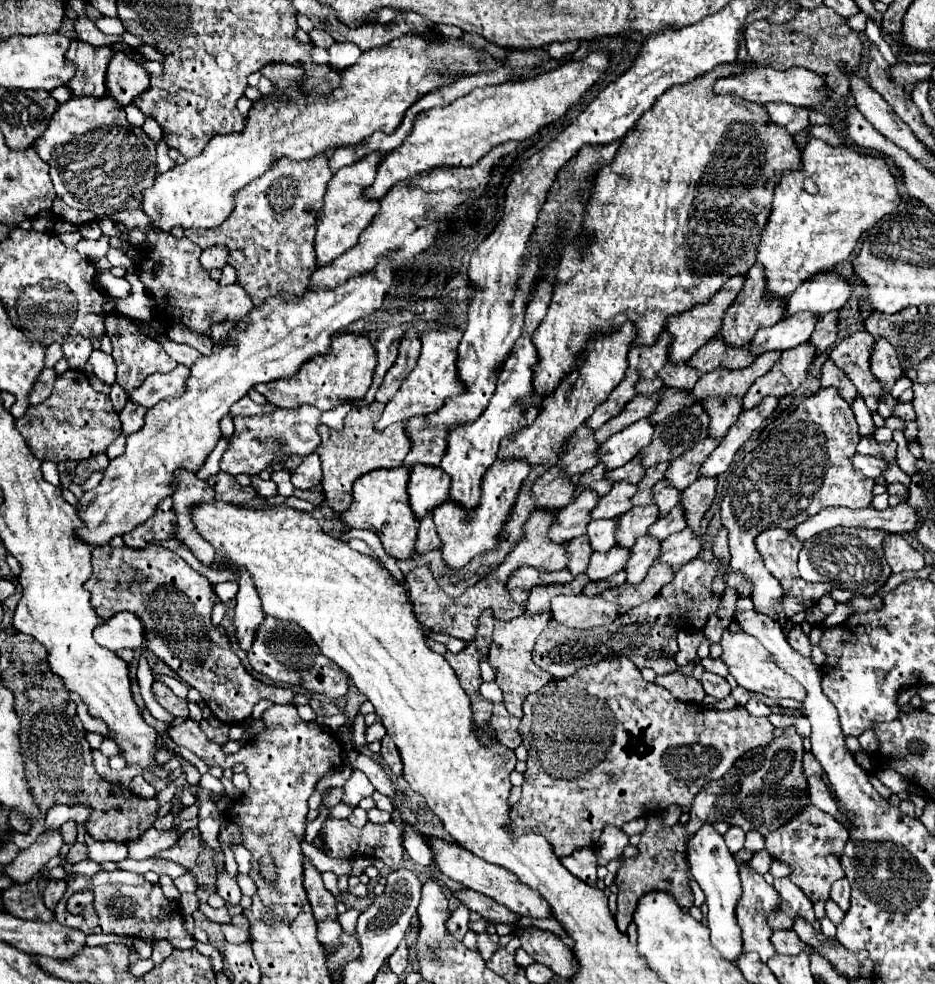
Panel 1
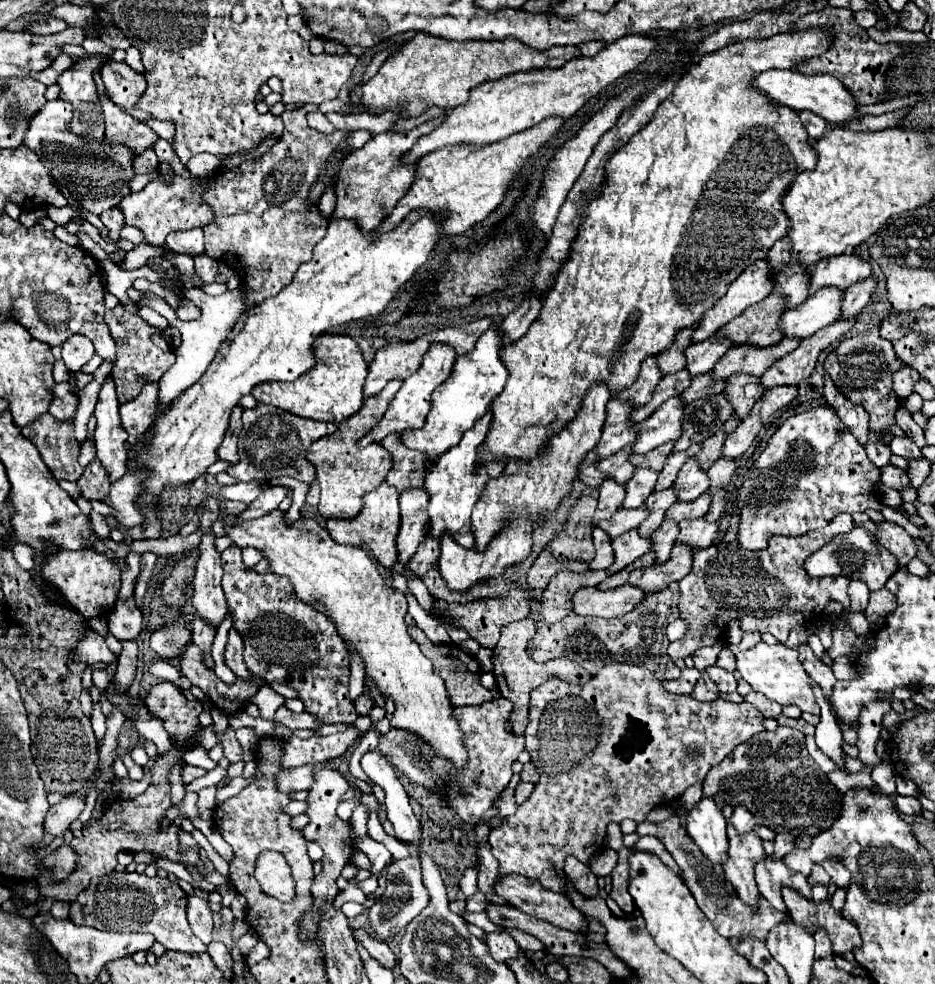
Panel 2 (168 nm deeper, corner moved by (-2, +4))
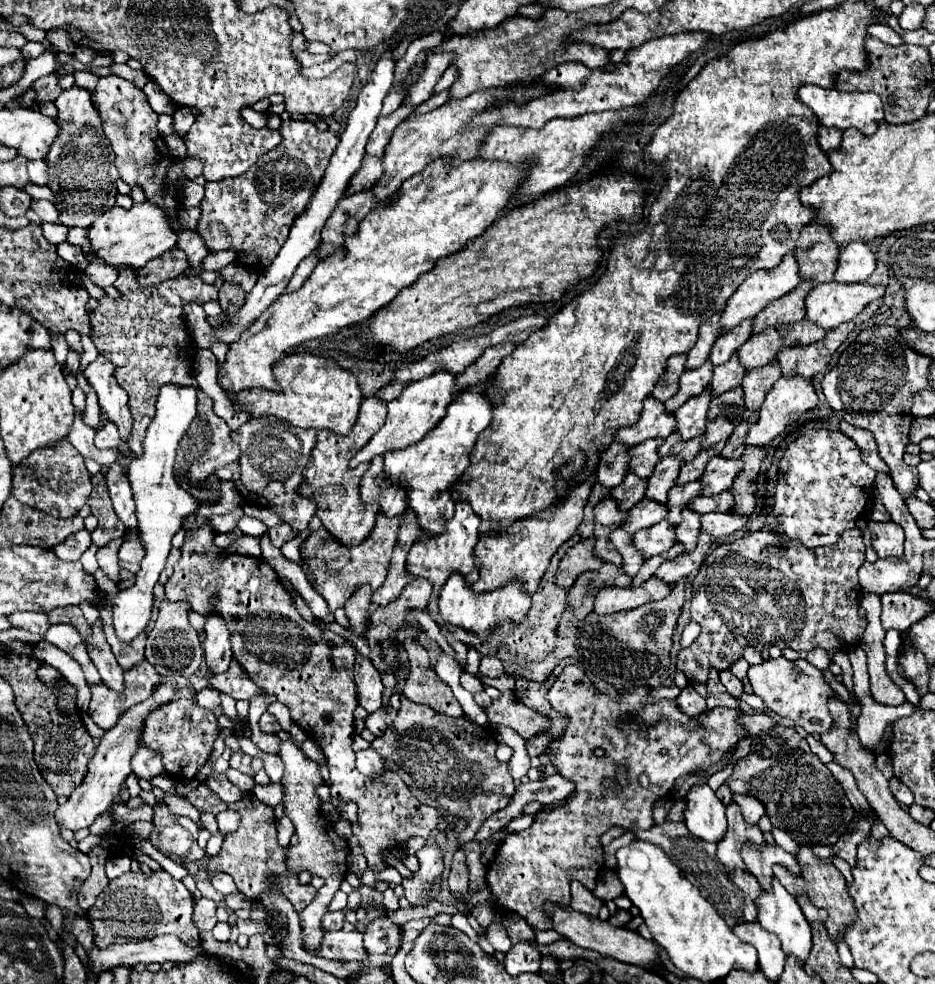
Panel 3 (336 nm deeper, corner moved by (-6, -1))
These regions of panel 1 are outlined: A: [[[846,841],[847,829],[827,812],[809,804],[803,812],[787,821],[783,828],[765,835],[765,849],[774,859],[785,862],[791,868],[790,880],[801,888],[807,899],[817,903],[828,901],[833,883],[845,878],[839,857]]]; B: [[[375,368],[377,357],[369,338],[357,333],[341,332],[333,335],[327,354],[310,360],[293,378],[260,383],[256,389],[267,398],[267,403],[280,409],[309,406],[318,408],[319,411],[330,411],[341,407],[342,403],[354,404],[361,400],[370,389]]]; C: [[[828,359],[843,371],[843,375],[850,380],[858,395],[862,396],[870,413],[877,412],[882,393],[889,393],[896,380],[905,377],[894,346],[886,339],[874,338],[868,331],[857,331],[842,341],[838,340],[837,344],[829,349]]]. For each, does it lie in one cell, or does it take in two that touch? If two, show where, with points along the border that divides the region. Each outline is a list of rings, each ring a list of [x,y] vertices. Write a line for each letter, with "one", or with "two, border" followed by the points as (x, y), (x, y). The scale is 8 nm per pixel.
A: one
B: one
C: two, border (876, 338), (870, 356), (870, 371), (883, 391)

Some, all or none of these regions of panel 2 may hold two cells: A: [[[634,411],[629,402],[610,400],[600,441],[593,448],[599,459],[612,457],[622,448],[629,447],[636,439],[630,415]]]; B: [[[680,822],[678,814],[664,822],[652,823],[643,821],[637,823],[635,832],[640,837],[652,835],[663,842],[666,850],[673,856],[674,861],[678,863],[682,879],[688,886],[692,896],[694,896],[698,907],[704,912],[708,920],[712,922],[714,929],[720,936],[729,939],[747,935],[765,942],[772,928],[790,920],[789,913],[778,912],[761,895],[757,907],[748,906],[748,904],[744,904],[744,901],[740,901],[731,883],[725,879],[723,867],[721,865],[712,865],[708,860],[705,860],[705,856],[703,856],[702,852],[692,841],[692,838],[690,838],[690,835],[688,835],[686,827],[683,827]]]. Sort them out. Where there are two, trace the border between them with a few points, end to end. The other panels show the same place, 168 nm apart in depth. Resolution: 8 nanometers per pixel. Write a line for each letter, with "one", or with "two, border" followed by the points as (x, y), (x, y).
A: one
B: one

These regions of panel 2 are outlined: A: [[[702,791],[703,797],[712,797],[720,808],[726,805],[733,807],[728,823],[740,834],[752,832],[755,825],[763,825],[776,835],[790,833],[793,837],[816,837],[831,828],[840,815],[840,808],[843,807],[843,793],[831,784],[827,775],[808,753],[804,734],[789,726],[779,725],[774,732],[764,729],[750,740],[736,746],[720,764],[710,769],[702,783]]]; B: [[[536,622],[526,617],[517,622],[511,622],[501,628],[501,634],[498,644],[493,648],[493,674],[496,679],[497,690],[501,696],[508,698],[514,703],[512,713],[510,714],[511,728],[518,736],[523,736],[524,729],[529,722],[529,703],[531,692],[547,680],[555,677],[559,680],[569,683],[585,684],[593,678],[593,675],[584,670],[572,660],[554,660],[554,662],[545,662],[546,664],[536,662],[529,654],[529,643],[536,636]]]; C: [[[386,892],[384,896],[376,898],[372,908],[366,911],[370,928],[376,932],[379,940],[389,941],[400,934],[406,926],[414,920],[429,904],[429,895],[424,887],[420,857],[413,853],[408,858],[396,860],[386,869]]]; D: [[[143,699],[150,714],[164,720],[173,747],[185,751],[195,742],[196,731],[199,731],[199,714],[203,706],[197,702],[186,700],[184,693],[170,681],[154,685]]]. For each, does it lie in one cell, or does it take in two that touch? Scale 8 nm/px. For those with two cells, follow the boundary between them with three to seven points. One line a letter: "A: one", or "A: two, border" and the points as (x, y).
A: two, border (733, 807), (736, 804), (742, 804), (754, 818), (755, 824)
B: one
C: one
D: one

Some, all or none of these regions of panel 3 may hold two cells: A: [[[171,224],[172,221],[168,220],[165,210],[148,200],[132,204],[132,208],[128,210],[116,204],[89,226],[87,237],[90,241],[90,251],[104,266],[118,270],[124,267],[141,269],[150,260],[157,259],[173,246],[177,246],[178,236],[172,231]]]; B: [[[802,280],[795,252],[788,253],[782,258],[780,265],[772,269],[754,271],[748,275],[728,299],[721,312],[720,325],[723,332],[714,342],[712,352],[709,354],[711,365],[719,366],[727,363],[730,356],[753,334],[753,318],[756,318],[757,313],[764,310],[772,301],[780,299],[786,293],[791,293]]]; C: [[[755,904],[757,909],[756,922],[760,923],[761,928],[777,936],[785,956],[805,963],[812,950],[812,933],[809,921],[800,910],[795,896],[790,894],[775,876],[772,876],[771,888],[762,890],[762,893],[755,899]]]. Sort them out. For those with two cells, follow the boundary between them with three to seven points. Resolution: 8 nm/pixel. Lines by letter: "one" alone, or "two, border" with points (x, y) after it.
A: one
B: two, border (752, 318), (742, 319), (723, 332)
C: one

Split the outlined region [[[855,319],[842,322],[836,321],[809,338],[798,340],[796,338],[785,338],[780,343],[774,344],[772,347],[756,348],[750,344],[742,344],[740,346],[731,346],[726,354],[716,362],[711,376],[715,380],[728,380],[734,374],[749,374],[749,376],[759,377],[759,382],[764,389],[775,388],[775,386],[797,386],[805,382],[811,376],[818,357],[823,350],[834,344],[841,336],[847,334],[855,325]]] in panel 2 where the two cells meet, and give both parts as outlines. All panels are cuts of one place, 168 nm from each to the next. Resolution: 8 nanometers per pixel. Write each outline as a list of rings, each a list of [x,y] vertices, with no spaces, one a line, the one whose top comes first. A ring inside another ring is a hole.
[[[855,319],[836,321],[809,338],[803,338],[793,352],[789,352],[780,360],[776,360],[762,376],[759,382],[764,389],[775,386],[797,386],[811,376],[818,357],[823,350],[834,344],[841,336],[847,334],[855,325]]]
[[[785,338],[772,347],[756,348],[750,344],[731,346],[726,354],[716,362],[711,376],[715,380],[728,380],[734,374],[749,374],[749,376],[760,377],[776,360],[780,360],[793,352],[800,344],[796,338]]]

